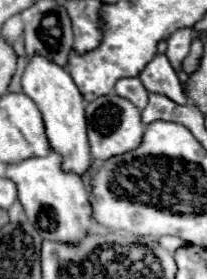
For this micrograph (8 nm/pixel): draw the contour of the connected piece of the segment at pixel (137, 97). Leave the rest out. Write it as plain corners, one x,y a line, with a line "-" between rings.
121,78
117,84
115,84
115,92
127,100
131,100
139,110
145,108
147,104
147,98
149,98
149,92
145,90
143,82
139,78

